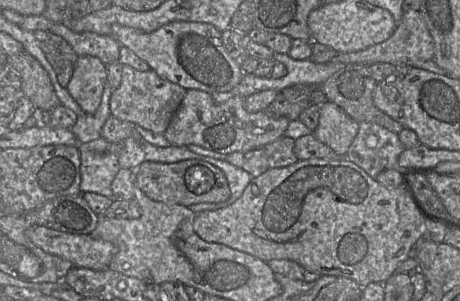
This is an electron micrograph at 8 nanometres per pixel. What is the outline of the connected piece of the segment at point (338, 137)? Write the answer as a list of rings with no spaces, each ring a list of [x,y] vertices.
[[[327,100],[321,105],[319,123],[312,134],[338,155],[345,156],[358,129],[359,122]]]

